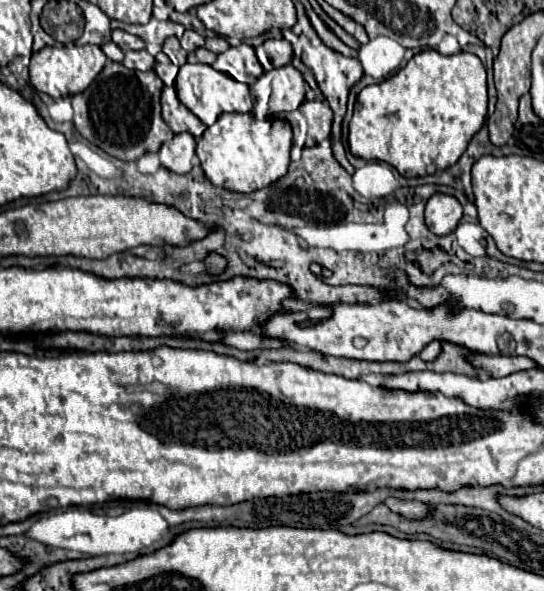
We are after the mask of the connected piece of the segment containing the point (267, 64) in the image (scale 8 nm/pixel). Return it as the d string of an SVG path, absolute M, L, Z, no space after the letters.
M266 39L261 46L255 48L255 53L264 71L288 65L292 61L292 45L286 39Z

